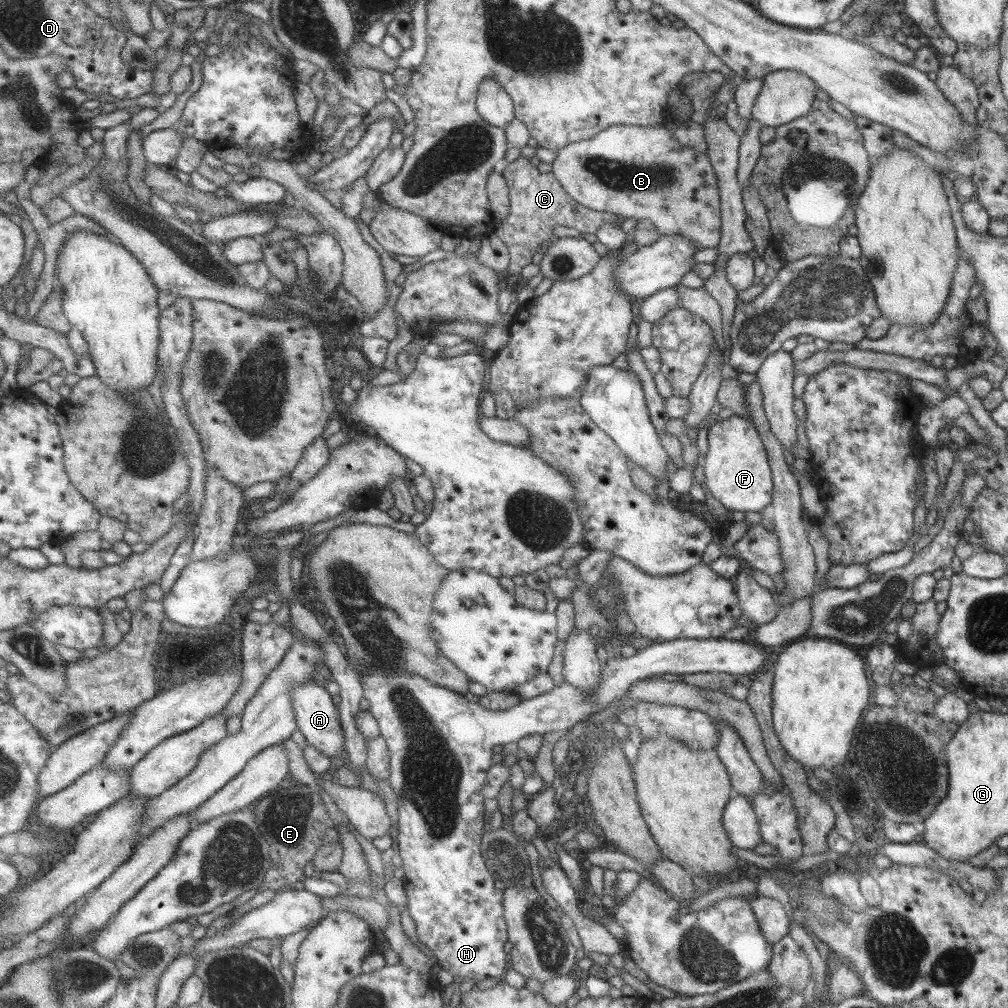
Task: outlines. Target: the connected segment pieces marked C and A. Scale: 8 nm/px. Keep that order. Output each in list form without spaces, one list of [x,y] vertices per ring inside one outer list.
[[[519,157],[504,166],[503,175],[510,186],[511,208],[503,223],[498,223],[495,234],[508,246],[511,253],[509,274],[522,275],[521,270],[533,262],[535,252],[545,249],[552,241],[555,228],[566,226],[581,233],[594,234],[604,222],[618,223],[616,214],[591,210],[565,190],[553,171],[543,173],[527,158]]]
[[[315,682],[296,684],[293,691],[293,702],[299,731],[306,737],[308,744],[331,758],[339,758],[346,745],[346,734],[344,724],[340,719],[340,707],[333,702],[327,689]]]

